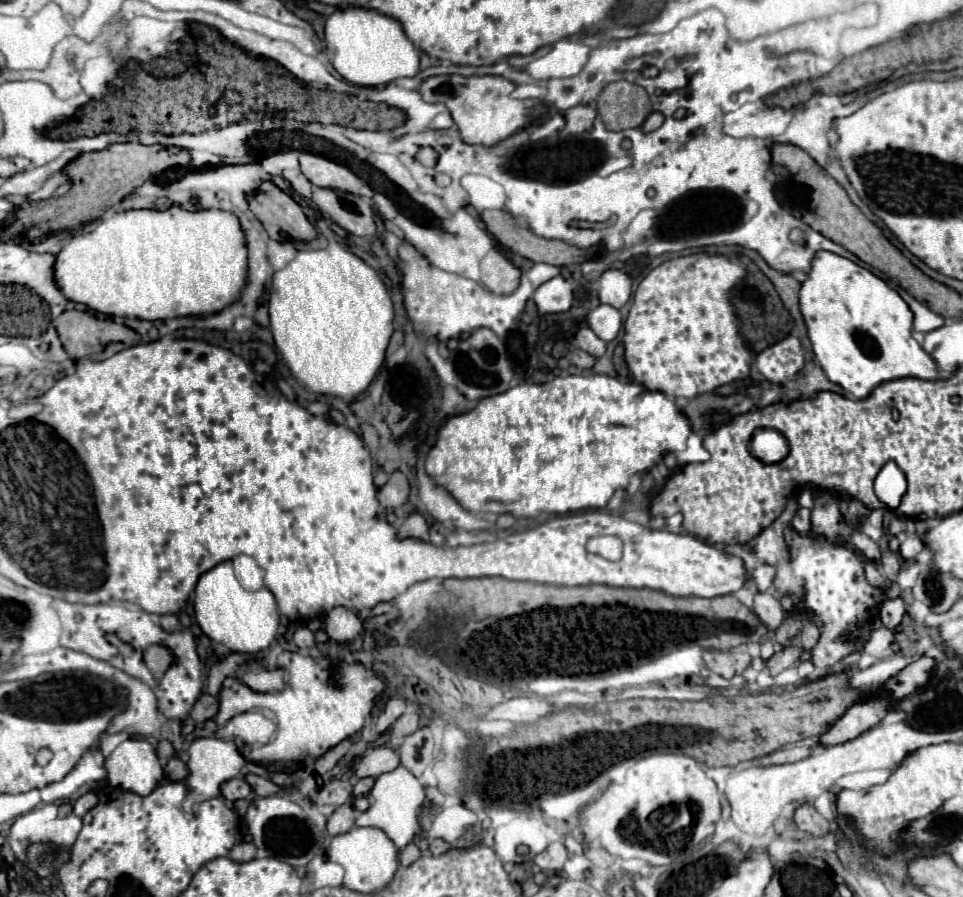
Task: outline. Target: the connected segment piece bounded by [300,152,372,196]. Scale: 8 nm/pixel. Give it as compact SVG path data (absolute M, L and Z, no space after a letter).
M304 152L300 156L300 168L302 168L302 174L316 186L336 188L336 190L344 190L344 192L360 194L360 196L372 196L372 190L364 186L354 172L322 156Z

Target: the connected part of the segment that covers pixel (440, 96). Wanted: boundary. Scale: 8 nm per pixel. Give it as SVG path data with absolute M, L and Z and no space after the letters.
M430 76L420 84L420 96L424 102L444 102L450 108L450 114L468 144L492 146L520 128L532 124L546 108L538 100L514 100L510 92L514 84L500 76Z

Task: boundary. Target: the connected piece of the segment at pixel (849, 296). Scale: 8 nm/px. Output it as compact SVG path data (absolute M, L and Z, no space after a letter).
M816 252L812 268L800 288L800 310L808 326L814 356L830 382L840 384L854 398L866 398L878 384L898 378L936 380L938 366L934 358L912 338L912 312L908 304L884 280L832 252Z

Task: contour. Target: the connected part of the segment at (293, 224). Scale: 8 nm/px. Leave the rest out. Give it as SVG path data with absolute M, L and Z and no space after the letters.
M270 180L260 182L260 186L246 196L246 202L272 240L310 240L316 236L300 204Z

